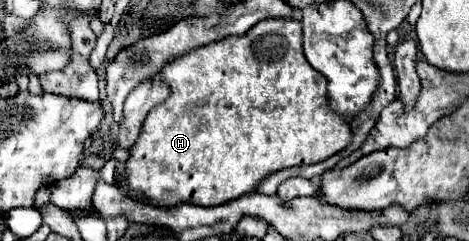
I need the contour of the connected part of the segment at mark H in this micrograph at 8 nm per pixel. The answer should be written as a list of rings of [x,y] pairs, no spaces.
[[[267,18],[265,22],[259,22],[257,26],[253,26],[253,30],[249,30],[249,34],[243,36],[229,36],[229,38],[221,38],[221,42],[211,42],[209,46],[199,46],[197,50],[191,50],[189,54],[183,54],[181,58],[175,58],[173,62],[163,66],[163,78],[169,82],[171,86],[171,96],[161,102],[159,106],[155,106],[145,124],[143,124],[143,132],[137,140],[137,144],[129,150],[131,158],[125,164],[125,172],[127,172],[127,184],[131,190],[141,192],[149,202],[155,202],[159,206],[173,206],[173,204],[195,204],[195,206],[219,206],[225,202],[231,202],[233,198],[241,198],[241,194],[251,194],[257,184],[283,168],[291,168],[291,166],[307,166],[307,164],[317,164],[325,158],[331,158],[333,154],[341,152],[343,148],[349,146],[349,138],[351,138],[351,126],[347,122],[347,118],[341,118],[339,114],[333,114],[329,100],[327,100],[327,80],[309,66],[305,54],[303,54],[303,46],[301,46],[301,22],[293,20],[293,18]]]

